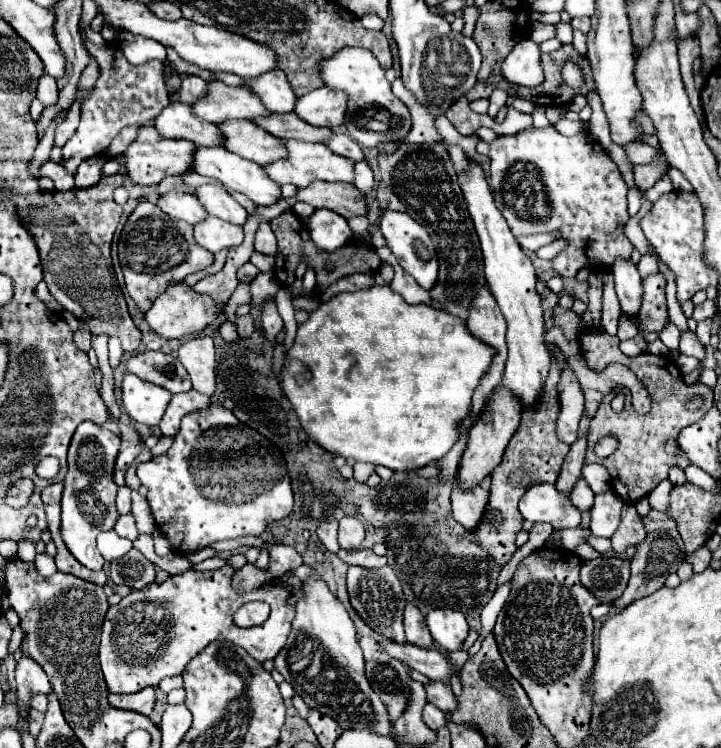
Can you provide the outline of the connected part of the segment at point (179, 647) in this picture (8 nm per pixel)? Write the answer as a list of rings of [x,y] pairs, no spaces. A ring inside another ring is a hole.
[[[233,566],[207,572],[187,570],[169,576],[161,584],[155,582],[141,590],[133,590],[121,598],[117,606],[109,606],[99,644],[99,660],[109,692],[131,694],[147,686],[155,688],[163,678],[179,676],[189,660],[215,640],[239,644],[257,662],[273,660],[291,634],[295,616],[295,604],[289,602],[291,592],[281,582],[239,592],[233,588],[233,576]],[[251,600],[267,602],[271,606],[271,616],[259,626],[239,628],[233,622],[233,614]]]

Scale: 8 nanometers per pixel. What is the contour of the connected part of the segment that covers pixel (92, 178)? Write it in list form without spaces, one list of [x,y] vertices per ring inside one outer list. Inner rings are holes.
[[[93,156],[89,160],[85,160],[75,174],[75,186],[77,188],[85,188],[85,186],[93,186],[95,182],[99,182],[101,178],[101,166],[107,162],[107,156]]]

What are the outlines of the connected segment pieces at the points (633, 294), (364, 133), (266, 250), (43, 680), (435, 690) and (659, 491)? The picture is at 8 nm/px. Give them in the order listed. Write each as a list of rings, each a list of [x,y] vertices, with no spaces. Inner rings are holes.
[[[617,258],[611,266],[615,274],[615,290],[621,302],[621,310],[629,316],[639,312],[639,296],[641,296],[641,276],[631,258]]]
[[[341,48],[333,56],[327,56],[319,62],[319,76],[325,86],[329,86],[333,90],[341,90],[349,96],[345,128],[355,142],[359,142],[367,148],[375,148],[379,142],[387,142],[393,138],[399,140],[409,132],[409,128],[411,128],[409,108],[399,98],[395,98],[395,94],[391,92],[391,84],[385,80],[383,68],[379,66],[379,62],[375,60],[375,56],[371,52],[367,52],[363,48]],[[369,120],[381,120],[381,122],[389,124],[391,130],[389,132],[371,132],[365,128],[365,124]]]
[[[263,222],[255,234],[255,250],[261,254],[269,254],[269,256],[277,254],[277,240],[269,222]]]
[[[21,656],[21,660],[17,662],[15,680],[17,680],[17,696],[21,702],[21,706],[19,706],[21,716],[27,716],[29,698],[33,696],[33,692],[47,694],[53,690],[43,668],[39,664],[35,664],[35,660],[31,660],[29,656]]]
[[[431,682],[429,686],[425,686],[427,690],[427,700],[431,704],[435,704],[437,708],[441,708],[443,712],[455,712],[457,710],[457,698],[453,696],[451,688],[447,684],[439,684],[439,682]]]
[[[663,480],[663,482],[659,482],[657,486],[655,486],[655,490],[649,494],[649,502],[651,502],[651,506],[653,508],[657,508],[657,510],[665,510],[667,508],[667,500],[669,500],[669,490],[671,490],[671,482],[669,480]]]

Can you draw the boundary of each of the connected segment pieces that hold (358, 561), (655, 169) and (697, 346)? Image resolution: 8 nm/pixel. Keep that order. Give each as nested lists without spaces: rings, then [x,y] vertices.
[[[339,550],[337,552],[339,560],[351,564],[351,566],[361,566],[361,568],[383,568],[387,564],[385,556],[377,556],[373,550],[355,550],[355,552],[347,552],[347,550]]]
[[[659,156],[657,162],[651,162],[651,164],[645,164],[645,166],[637,166],[633,170],[635,184],[637,184],[637,188],[651,188],[659,180],[659,176],[665,174],[665,172],[667,172],[667,164]]]
[[[691,330],[681,332],[681,338],[679,338],[679,350],[681,350],[681,354],[695,356],[697,360],[701,360],[701,358],[705,356],[705,350],[703,350],[701,342],[697,340],[695,332],[691,332]]]

